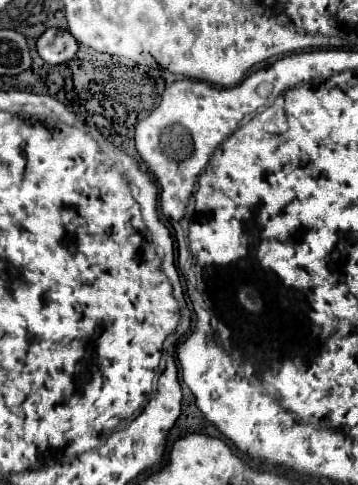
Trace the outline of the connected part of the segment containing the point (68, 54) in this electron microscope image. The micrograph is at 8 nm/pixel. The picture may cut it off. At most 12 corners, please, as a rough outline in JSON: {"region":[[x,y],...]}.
{"region":[[47,29],[37,53],[49,65],[61,65],[77,53],[67,29]]}

